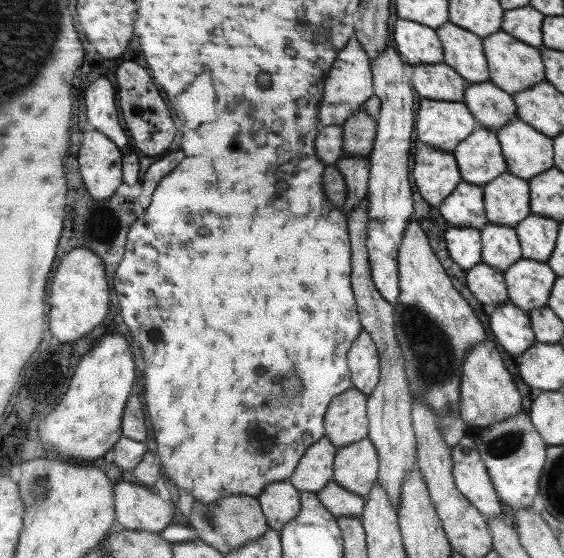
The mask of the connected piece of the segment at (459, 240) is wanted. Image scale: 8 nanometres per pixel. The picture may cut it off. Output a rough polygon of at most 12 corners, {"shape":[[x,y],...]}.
{"shape":[[449,227],[449,255],[465,271],[483,262],[482,232]]}

